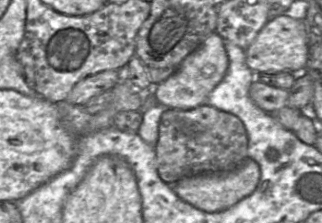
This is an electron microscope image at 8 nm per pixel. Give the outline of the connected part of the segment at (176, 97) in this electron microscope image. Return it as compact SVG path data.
M216 32L189 54L168 79L153 86L152 93L157 103L169 109L191 110L206 103L207 97L222 81L229 66L223 39Z

